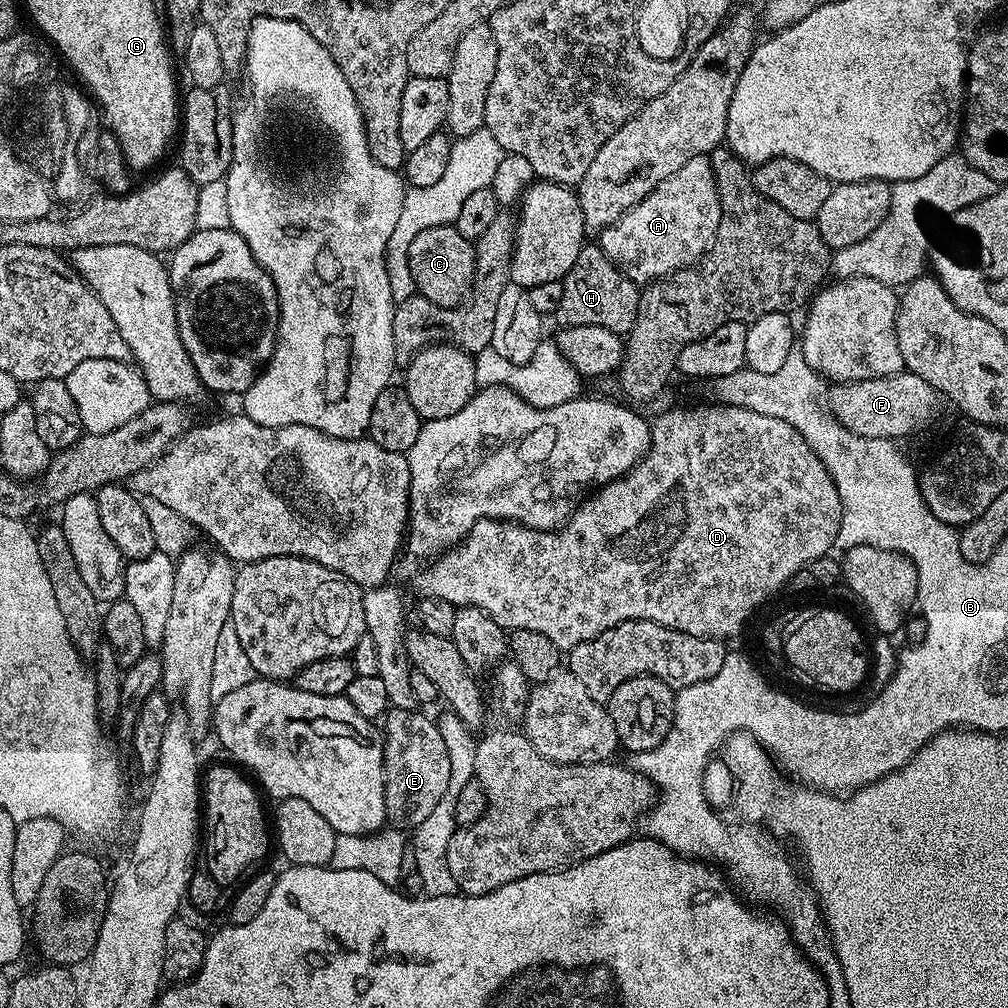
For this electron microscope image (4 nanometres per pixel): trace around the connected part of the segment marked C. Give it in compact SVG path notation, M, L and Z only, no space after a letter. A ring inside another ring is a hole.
M451 224L434 226L418 234L410 244L408 264L417 293L440 308L457 308L463 304L476 279L476 249L473 241L462 238L462 234L458 234Z

